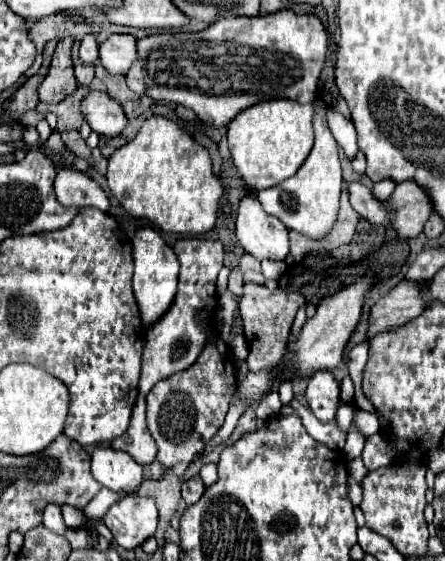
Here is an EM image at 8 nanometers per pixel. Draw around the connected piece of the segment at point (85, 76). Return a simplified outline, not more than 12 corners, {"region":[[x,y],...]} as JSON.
{"region":[[72,49],[76,79],[86,87],[94,79],[94,65],[86,65]]}

